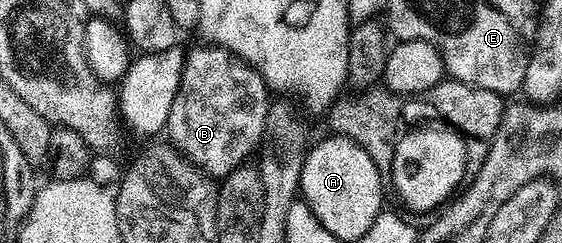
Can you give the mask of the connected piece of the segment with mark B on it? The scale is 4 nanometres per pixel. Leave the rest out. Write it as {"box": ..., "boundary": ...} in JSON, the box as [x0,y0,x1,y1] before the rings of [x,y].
{"box":[165,44,271,180],"boundary":[[[202,44],[182,63],[182,79],[170,105],[165,133],[183,158],[203,174],[221,180],[261,147],[271,101],[266,82],[242,58],[220,46]]]}

